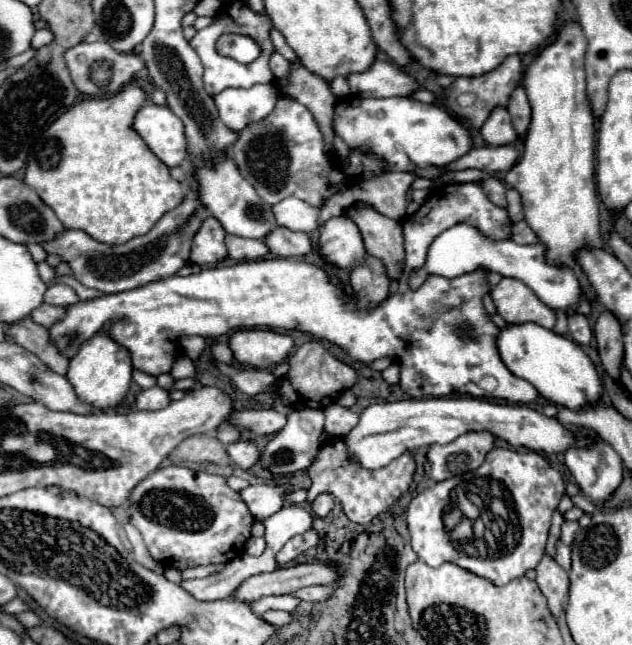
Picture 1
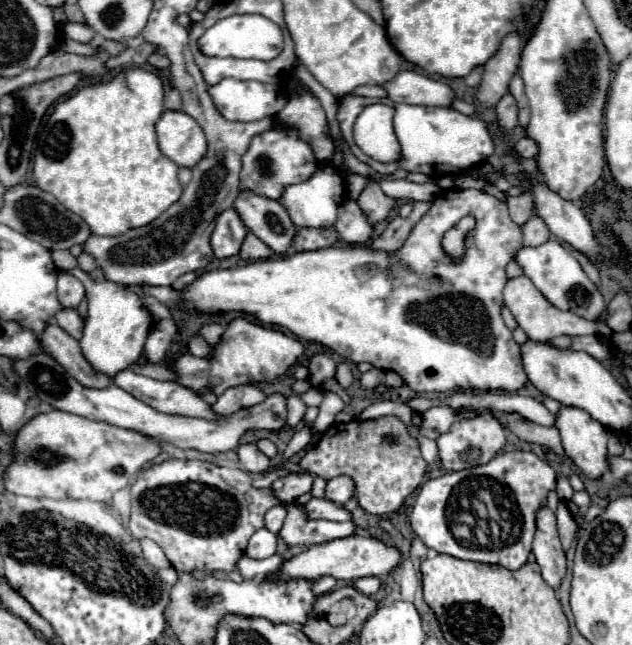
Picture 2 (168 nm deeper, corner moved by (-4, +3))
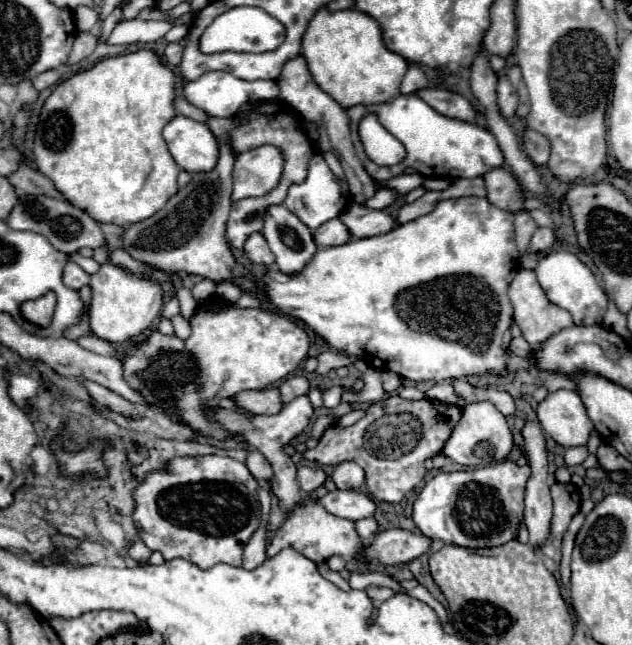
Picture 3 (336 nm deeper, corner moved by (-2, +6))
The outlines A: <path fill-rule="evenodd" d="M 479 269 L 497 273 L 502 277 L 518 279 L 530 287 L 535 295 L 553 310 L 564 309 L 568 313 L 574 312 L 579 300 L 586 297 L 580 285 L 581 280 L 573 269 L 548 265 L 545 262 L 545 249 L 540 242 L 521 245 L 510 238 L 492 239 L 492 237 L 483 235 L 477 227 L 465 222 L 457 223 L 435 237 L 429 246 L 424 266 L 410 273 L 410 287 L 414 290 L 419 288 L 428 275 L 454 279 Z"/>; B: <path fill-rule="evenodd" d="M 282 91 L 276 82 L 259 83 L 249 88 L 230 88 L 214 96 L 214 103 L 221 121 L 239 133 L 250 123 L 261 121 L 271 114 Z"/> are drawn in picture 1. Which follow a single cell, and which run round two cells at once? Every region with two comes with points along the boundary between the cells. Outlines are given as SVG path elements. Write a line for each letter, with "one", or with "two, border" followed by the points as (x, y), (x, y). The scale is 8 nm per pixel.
A: one
B: one

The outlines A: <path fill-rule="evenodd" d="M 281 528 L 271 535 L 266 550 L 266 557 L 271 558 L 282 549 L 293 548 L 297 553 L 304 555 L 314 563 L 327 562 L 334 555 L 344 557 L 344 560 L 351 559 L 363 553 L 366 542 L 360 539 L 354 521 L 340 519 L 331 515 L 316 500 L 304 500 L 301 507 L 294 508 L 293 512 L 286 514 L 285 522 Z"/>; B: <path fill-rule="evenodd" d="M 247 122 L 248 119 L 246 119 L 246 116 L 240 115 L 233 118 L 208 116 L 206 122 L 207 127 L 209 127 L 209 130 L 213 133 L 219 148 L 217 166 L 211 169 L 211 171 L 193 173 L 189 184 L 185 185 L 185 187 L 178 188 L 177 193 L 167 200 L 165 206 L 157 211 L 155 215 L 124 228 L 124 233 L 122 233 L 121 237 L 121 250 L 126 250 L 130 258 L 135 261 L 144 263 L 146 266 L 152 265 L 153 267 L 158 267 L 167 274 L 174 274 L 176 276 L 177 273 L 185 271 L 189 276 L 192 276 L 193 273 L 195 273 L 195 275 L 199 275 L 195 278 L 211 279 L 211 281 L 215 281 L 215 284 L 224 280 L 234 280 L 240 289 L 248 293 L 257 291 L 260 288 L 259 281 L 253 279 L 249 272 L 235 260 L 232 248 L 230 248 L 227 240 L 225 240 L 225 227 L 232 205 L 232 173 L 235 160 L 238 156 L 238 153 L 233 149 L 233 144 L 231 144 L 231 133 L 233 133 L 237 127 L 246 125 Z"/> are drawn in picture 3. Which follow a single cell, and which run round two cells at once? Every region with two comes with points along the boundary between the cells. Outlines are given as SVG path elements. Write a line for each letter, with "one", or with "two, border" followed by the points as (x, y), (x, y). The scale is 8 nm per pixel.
A: one
B: one

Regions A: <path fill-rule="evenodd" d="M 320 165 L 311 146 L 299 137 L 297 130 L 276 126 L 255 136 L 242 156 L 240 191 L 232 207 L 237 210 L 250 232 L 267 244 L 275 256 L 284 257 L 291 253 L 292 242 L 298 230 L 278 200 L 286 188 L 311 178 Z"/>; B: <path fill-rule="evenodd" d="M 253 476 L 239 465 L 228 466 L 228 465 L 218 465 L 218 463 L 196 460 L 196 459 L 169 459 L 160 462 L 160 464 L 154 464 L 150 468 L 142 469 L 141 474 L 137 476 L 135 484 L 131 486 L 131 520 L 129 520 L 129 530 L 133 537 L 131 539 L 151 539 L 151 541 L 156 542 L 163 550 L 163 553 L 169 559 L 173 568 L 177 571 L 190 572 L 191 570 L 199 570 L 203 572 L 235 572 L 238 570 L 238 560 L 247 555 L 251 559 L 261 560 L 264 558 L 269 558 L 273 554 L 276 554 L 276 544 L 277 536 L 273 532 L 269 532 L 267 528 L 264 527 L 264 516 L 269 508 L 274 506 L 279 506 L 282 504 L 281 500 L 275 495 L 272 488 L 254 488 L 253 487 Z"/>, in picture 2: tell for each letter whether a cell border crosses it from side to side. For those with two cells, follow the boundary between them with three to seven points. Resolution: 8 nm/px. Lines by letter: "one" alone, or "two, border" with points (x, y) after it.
A: two, border (240, 191), (248, 189), (251, 192), (277, 201)
B: two, border (263, 527), (257, 529), (250, 536), (244, 549), (244, 554)

